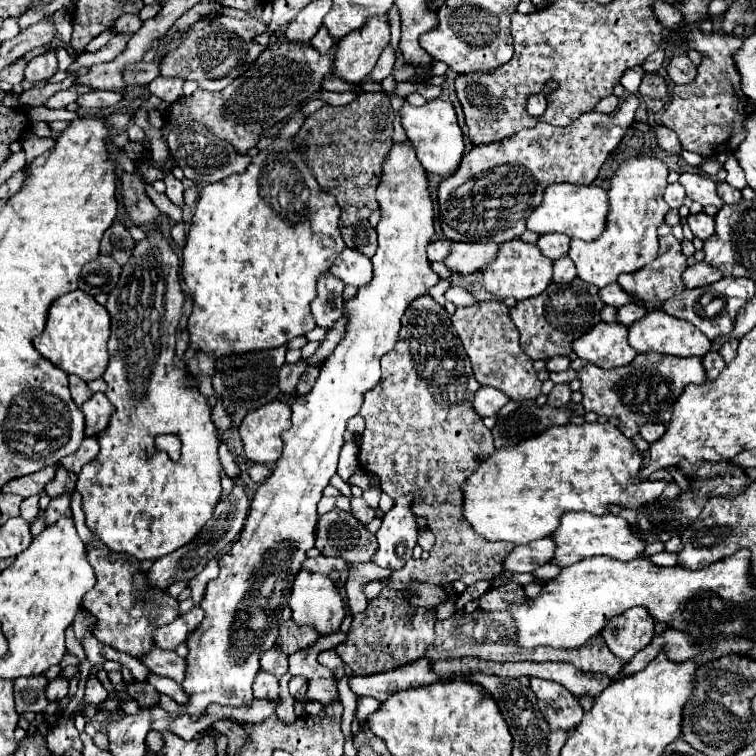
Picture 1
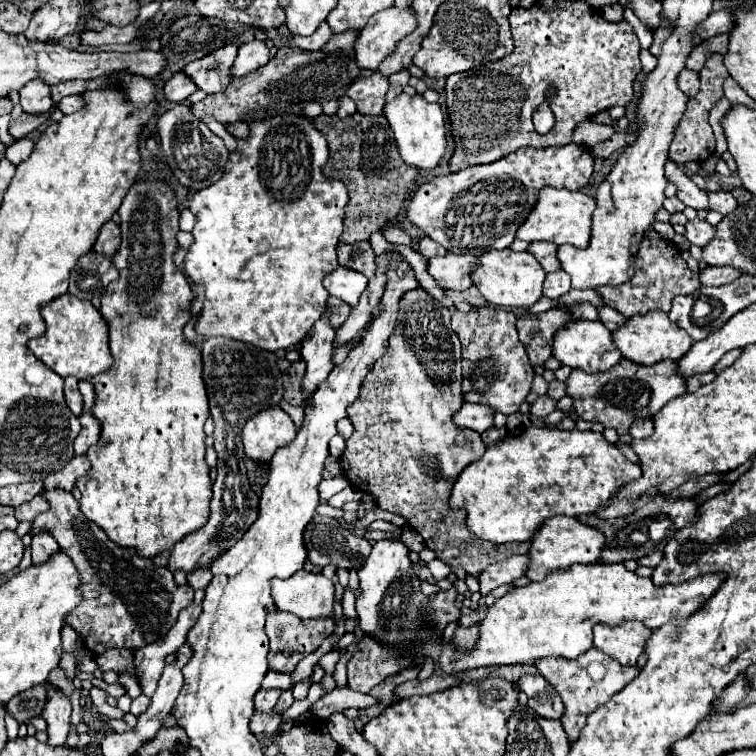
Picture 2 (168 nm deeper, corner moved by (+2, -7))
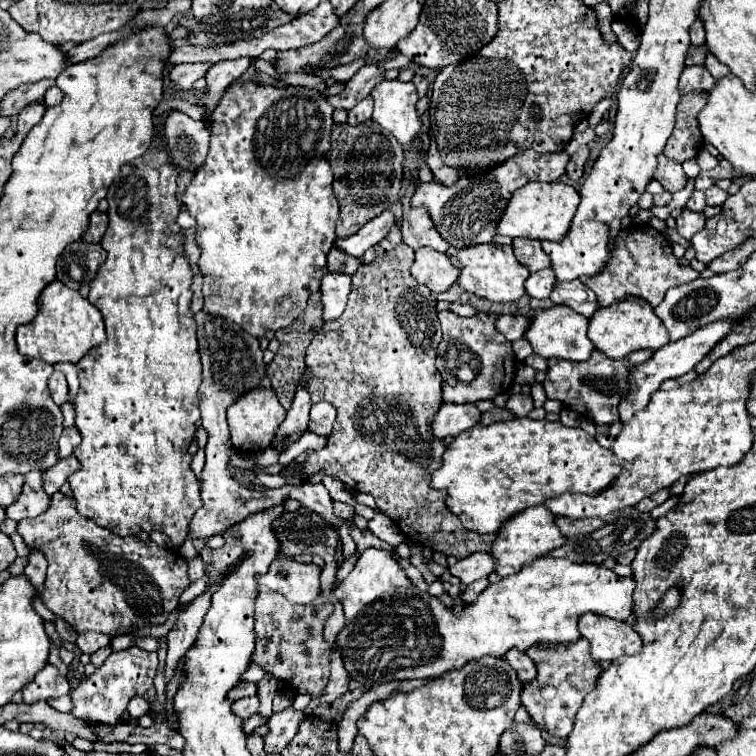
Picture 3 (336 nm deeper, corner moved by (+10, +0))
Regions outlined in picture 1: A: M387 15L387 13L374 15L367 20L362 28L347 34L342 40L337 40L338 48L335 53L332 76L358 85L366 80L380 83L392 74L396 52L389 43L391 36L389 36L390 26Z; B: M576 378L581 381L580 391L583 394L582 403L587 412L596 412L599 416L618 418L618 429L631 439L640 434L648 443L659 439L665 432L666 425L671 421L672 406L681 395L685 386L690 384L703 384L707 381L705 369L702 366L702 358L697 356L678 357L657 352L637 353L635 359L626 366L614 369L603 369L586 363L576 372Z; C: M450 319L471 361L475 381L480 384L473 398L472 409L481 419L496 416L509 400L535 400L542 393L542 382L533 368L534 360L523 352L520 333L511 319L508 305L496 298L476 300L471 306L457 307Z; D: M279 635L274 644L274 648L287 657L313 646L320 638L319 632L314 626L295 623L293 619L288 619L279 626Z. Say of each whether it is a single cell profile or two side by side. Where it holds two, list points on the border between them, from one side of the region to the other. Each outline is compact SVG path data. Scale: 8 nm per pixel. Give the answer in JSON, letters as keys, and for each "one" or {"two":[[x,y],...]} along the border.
{"A":{"two":[[389,45],[380,53],[376,64],[370,72],[369,79]]},"B":{"two":[[665,425],[661,422],[647,421],[638,429],[639,432]]},"C":{"two":[[480,386],[489,385],[492,388],[496,388],[509,399]]},"D":"one"}

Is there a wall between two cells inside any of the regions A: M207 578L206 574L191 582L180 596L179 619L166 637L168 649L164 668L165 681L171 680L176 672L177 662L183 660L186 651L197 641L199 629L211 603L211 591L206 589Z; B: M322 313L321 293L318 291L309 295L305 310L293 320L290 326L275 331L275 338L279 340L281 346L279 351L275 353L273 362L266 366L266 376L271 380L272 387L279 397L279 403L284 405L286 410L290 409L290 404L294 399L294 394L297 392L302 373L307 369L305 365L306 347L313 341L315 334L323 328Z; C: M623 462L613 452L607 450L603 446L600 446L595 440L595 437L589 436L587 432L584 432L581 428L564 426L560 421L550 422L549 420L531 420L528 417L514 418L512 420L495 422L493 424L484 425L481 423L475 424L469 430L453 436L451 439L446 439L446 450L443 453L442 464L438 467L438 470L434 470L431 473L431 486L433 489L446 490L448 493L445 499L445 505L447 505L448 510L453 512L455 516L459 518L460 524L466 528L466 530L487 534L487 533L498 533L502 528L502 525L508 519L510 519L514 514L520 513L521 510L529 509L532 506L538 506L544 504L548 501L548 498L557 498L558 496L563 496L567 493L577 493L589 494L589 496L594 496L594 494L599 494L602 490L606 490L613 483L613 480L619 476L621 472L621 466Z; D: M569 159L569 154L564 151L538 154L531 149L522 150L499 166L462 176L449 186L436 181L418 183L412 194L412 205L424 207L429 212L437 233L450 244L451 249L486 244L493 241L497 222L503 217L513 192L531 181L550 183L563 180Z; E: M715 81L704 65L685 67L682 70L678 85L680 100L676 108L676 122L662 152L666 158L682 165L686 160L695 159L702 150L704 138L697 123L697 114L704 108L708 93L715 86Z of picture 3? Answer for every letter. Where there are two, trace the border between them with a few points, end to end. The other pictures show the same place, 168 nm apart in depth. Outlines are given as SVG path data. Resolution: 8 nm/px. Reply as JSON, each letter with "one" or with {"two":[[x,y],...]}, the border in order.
{"A":{"two":[[205,588],[197,597],[181,608]]},"B":"one","C":"one","D":"one","E":{"two":[[707,93],[704,90],[697,89],[680,95]]}}

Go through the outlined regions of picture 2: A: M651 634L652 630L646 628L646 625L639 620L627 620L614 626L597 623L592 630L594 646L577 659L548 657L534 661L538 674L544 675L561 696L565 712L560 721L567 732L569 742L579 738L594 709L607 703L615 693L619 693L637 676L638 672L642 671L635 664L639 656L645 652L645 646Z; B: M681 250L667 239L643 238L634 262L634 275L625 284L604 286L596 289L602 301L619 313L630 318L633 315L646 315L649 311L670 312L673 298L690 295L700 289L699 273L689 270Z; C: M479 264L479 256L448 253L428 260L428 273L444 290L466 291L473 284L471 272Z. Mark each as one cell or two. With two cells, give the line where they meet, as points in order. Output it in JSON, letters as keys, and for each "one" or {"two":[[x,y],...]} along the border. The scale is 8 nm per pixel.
{"A":{"two":[[594,646],[624,666],[634,665]]},"B":"one","C":"one"}

